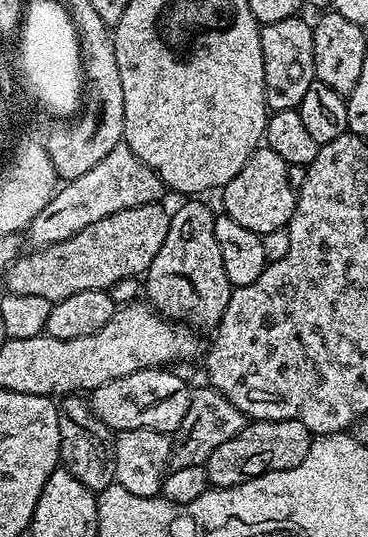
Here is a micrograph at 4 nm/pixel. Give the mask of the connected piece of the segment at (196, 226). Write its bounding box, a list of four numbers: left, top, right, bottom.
[145,199,233,326]

